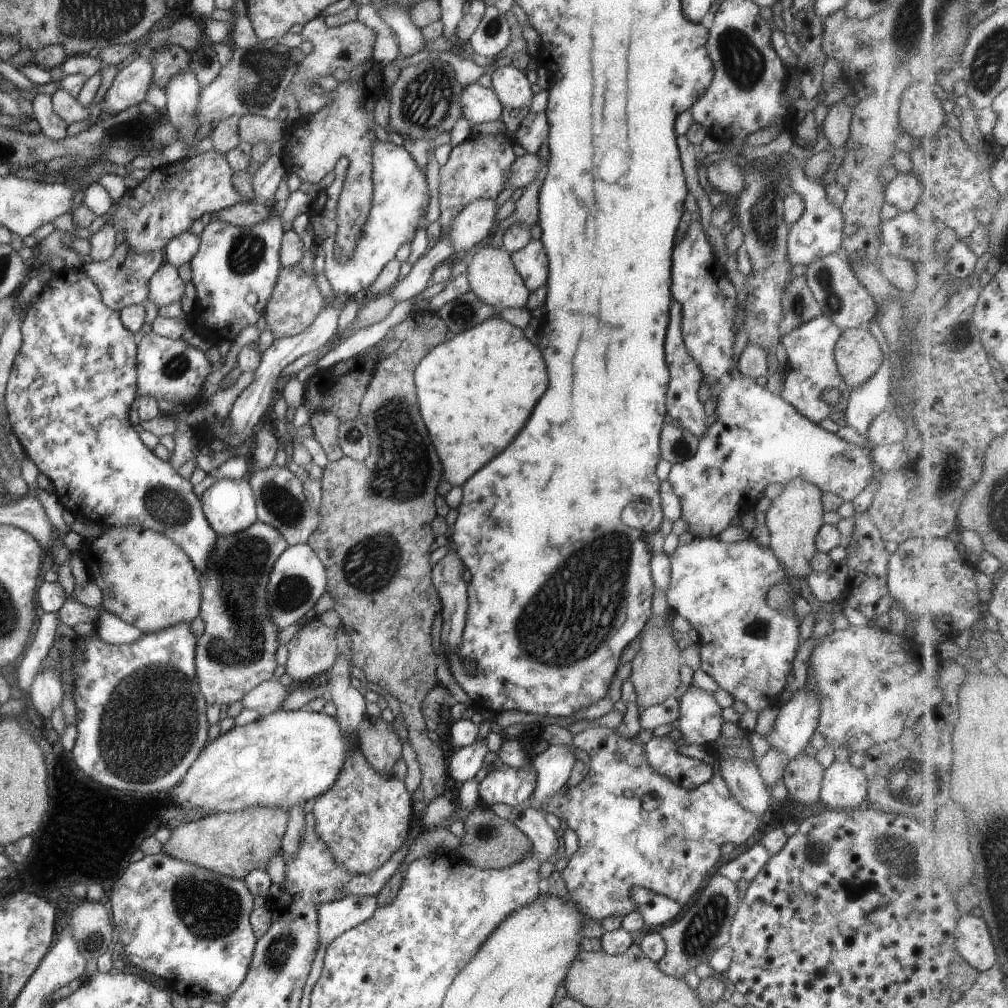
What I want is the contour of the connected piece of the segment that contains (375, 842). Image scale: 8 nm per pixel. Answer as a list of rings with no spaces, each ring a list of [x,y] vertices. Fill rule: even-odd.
[[[358,746],[345,756],[341,772],[337,774],[329,790],[308,804],[314,816],[314,831],[329,848],[333,860],[341,864],[349,874],[369,874],[387,862],[393,852],[399,850],[416,819],[411,810],[411,794],[395,775],[383,778],[369,766]]]

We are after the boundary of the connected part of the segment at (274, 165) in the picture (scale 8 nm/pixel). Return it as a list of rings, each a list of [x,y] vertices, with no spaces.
[[[280,154],[269,155],[251,176],[251,188],[260,201],[270,201],[283,175],[287,174]]]

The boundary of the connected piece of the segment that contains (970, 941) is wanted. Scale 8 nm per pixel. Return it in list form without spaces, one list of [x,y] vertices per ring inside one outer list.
[[[963,915],[956,930],[957,946],[964,959],[977,970],[996,968],[998,956],[988,922],[982,916]]]

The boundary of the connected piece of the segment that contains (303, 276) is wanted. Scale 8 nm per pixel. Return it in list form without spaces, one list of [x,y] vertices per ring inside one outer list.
[[[299,264],[280,267],[271,296],[264,308],[266,328],[275,340],[295,336],[303,332],[315,320],[324,305],[323,297],[311,274],[307,274]]]

